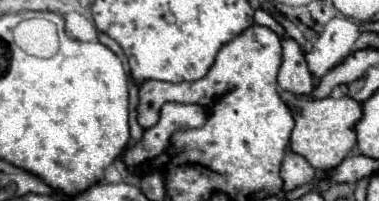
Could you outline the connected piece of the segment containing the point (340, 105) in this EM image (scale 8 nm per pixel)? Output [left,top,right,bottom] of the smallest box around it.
[280,91,362,171]

